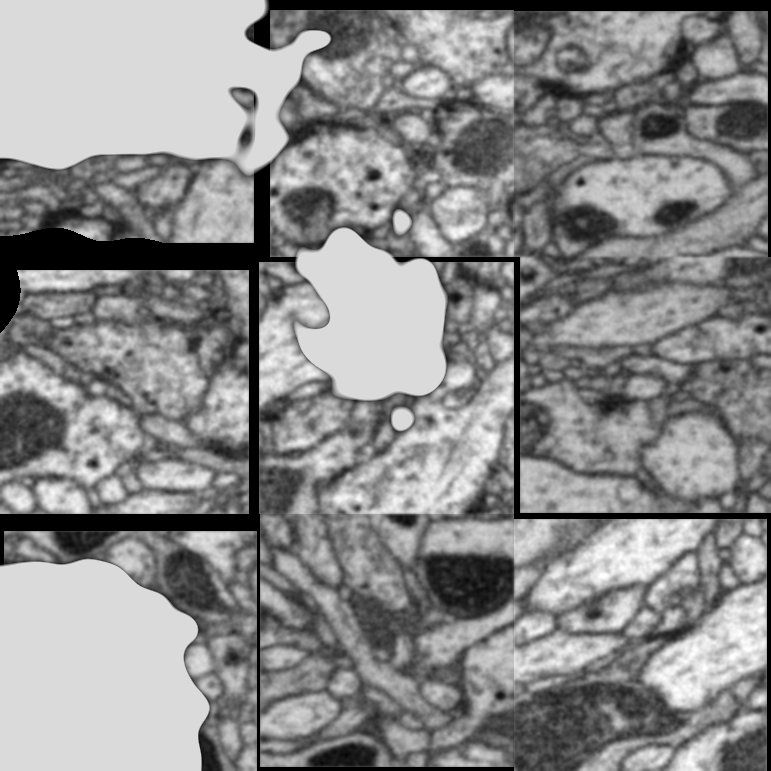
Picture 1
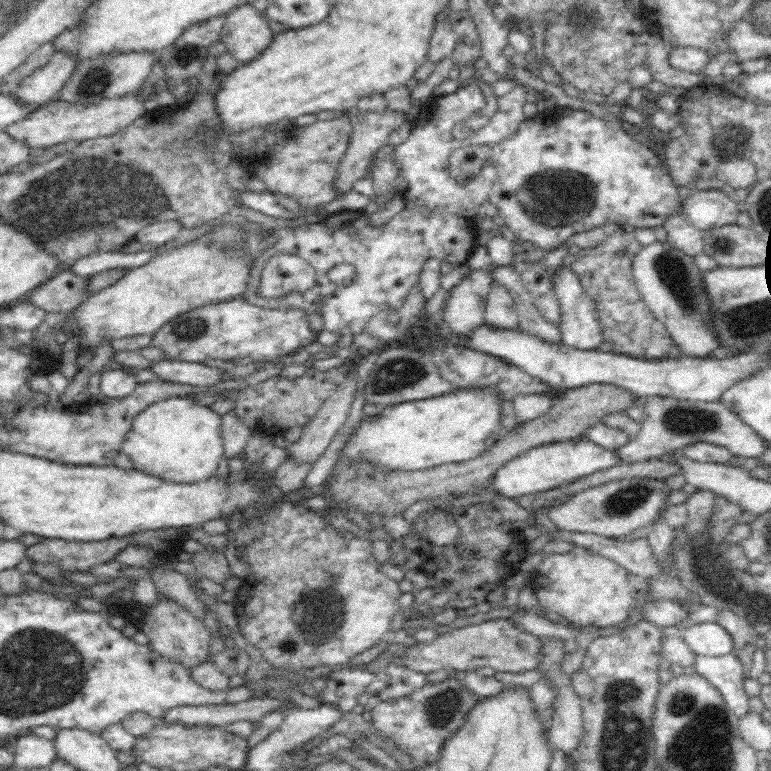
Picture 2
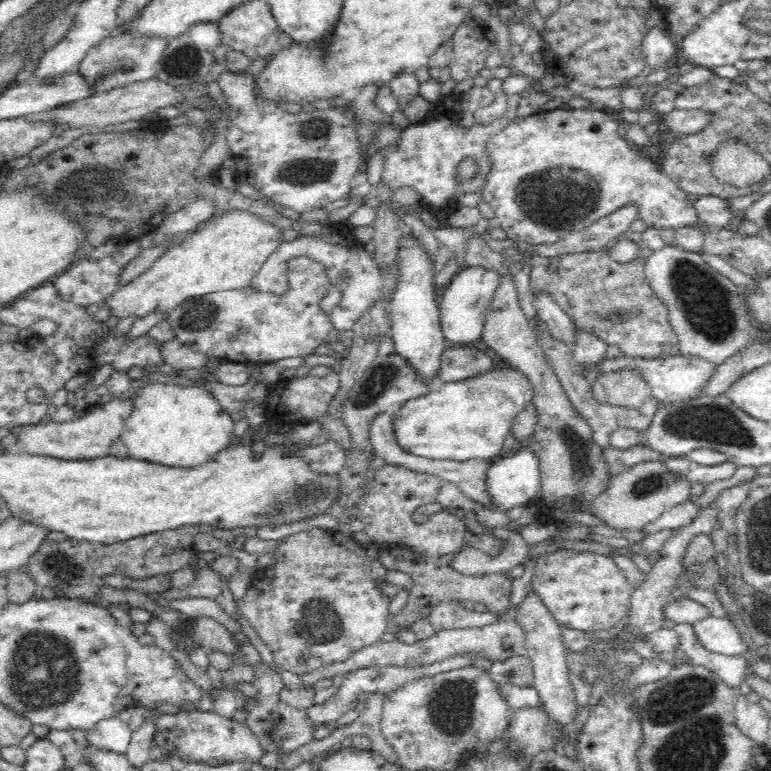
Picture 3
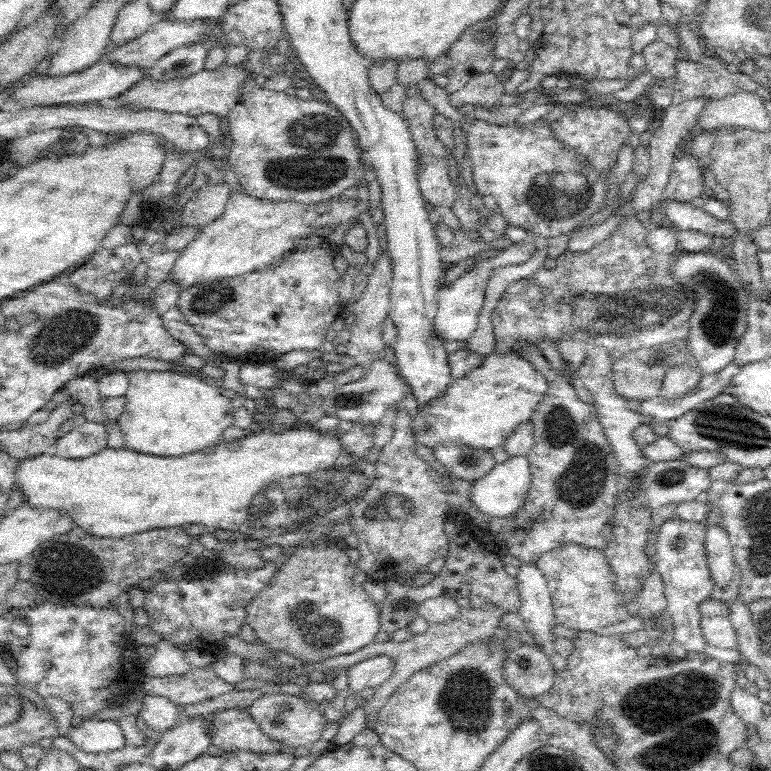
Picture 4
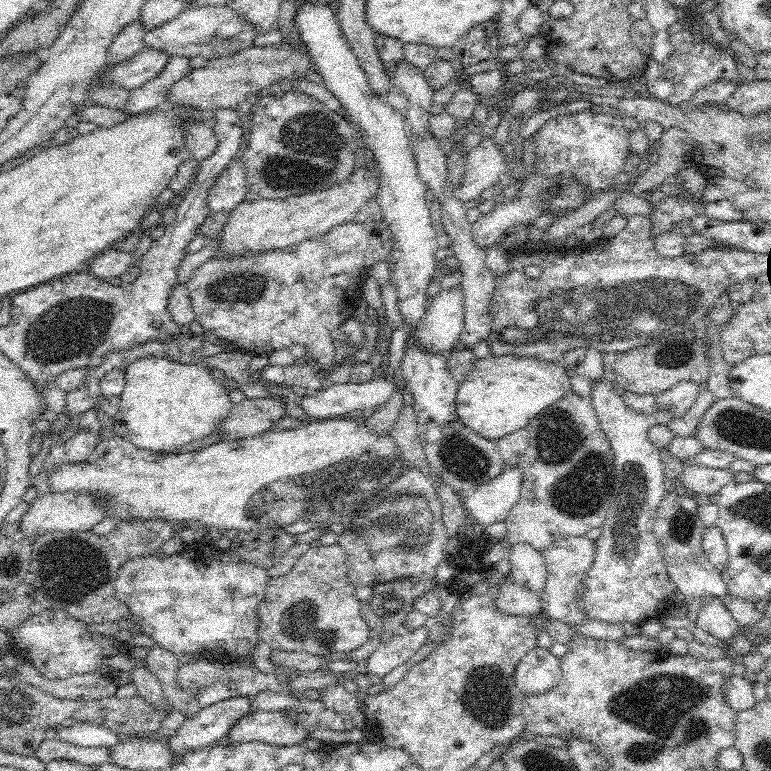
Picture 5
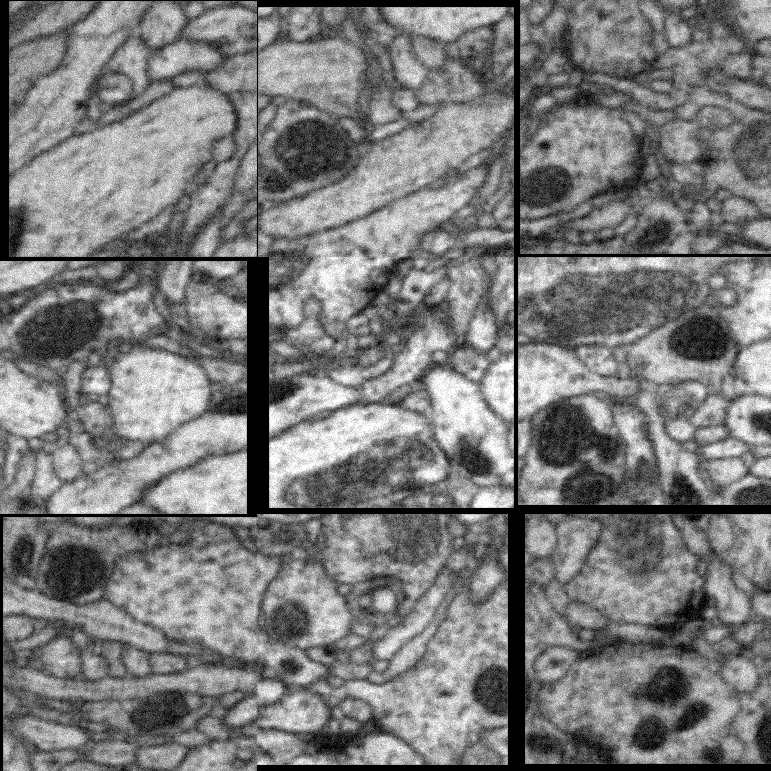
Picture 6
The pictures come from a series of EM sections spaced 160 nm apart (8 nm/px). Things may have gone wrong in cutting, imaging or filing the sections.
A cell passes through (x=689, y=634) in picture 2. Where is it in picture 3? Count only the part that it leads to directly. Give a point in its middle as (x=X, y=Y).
(x=720, y=636)

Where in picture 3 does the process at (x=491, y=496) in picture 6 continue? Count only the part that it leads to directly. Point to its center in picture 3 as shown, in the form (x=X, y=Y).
(x=512, y=480)

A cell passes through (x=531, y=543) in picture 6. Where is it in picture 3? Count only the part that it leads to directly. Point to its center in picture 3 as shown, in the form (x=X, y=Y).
(x=544, y=641)

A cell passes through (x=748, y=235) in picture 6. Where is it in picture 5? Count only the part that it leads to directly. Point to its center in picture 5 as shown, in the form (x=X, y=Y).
(x=760, y=238)

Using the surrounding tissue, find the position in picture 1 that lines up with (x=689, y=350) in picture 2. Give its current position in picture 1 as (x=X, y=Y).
(x=434, y=602)

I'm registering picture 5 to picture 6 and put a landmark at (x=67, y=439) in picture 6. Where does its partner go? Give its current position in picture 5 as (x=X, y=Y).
(x=78, y=435)

